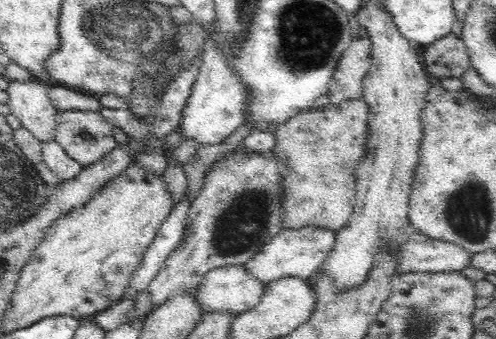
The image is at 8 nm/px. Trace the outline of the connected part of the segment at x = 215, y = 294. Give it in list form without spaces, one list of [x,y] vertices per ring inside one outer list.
[[[227,265],[205,274],[205,279],[201,281],[195,294],[204,309],[204,315],[210,311],[222,311],[236,313],[237,317],[260,303],[265,287],[266,285],[253,277],[253,274],[249,274],[243,265]]]

